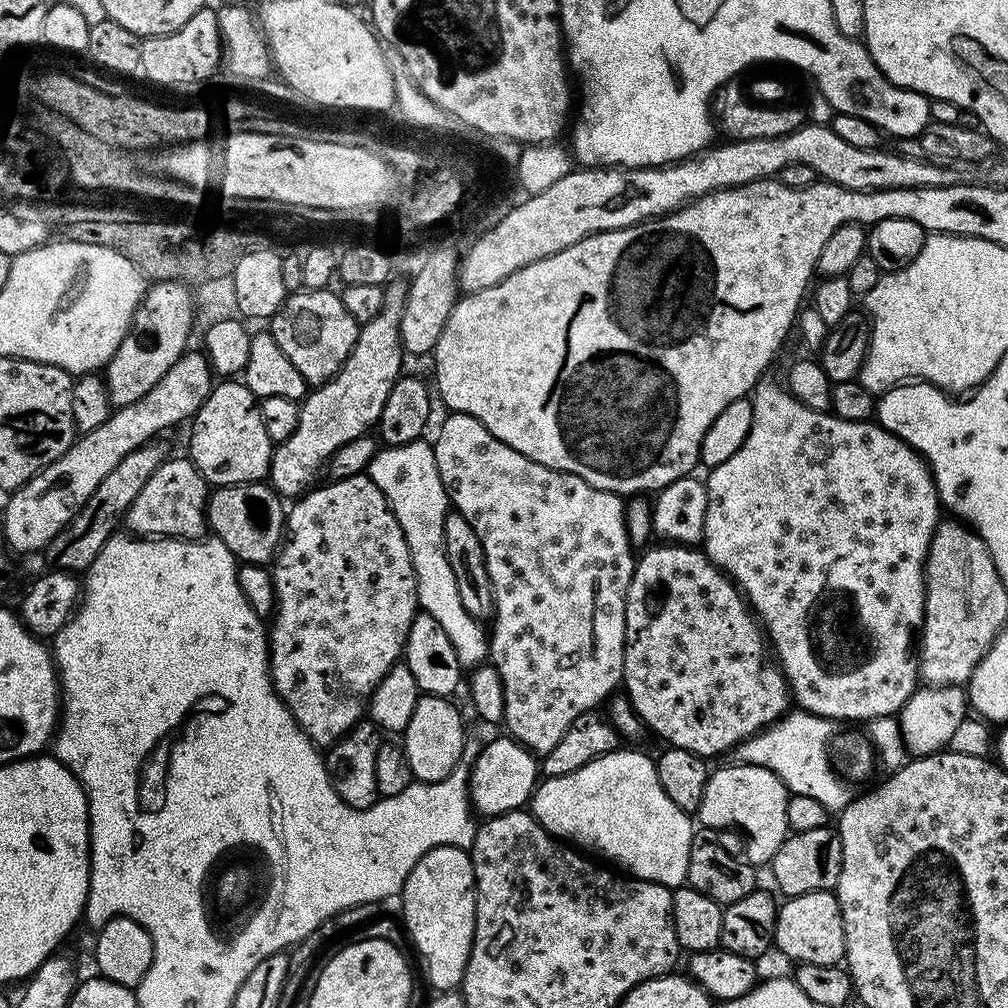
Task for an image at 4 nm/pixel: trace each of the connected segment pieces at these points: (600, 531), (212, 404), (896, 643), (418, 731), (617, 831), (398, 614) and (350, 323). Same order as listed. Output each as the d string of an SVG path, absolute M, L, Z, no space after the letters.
M452 412L441 422L432 449L434 462L438 462L438 478L442 478L449 505L460 512L462 518L466 518L466 522L474 526L478 538L482 538L482 550L486 554L486 570L490 574L494 601L494 615L490 620L490 663L498 682L504 687L503 727L507 735L517 740L523 748L542 758L550 754L554 746L558 746L562 734L569 732L581 717L588 714L583 712L590 711L595 704L603 705L621 687L624 679L624 599L628 596L628 587L637 562L634 552L632 556L634 545L626 530L625 497L619 492L607 492L590 486L590 482L578 478L578 474L559 472L550 466L542 466L542 462L534 462L534 458L526 458L526 454L514 450L514 446L506 446L506 442L494 438L494 434L490 434L490 430L482 426L482 422L461 412Z
M239 379L217 383L190 427L192 437L188 440L187 455L209 485L255 484L269 475L274 445L270 434L266 434L258 397Z
M761 379L760 383L750 393L752 409L754 410L754 422L750 422L750 434L746 434L746 442L742 442L742 447L727 462L722 462L722 466L711 469L707 473L706 526L704 527L702 551L708 555L710 562L714 562L714 566L721 568L732 579L732 583L740 589L744 599L748 601L749 608L752 609L757 621L759 621L763 631L766 633L767 643L770 645L771 651L778 661L778 667L784 674L785 681L791 695L794 697L795 703L797 700L800 703L797 705L803 711L812 712L816 716L823 716L833 722L839 722L839 720L863 720L863 722L869 722L878 719L880 716L895 717L905 702L911 698L912 692L917 690L918 681L920 680L920 665L917 653L914 651L914 636L912 640L912 631L915 628L917 631L924 622L924 563L928 557L928 547L932 541L936 525L942 519L940 495L936 493L936 483L932 480L932 470L928 467L927 460L916 449L911 448L906 442L899 440L894 433L886 431L879 424L867 420L863 420L862 422L846 422L846 418L838 418L832 415L831 411L819 412L818 410L810 410L810 406L802 406L802 402L798 402L798 398L794 398L783 383L775 384L774 381L768 379Z
M421 695L402 733L406 762L410 762L410 770L419 783L433 784L445 780L464 760L464 720L452 702L447 696Z
M640 750L628 751L632 752L608 752L582 766L582 770L574 770L574 774L541 779L530 801L532 817L551 836L577 849L587 850L589 853L597 852L592 853L597 857L605 856L606 859L613 860L608 862L617 869L625 868L620 870L629 877L664 884L675 890L688 879L688 859L694 827L692 828L691 822L688 821L691 820L689 813L678 810L678 806L674 806L674 802L666 798L666 790L662 790L662 782L658 782L655 759L651 755L648 757L644 752L636 752Z
M366 474L332 480L328 484L321 483L303 493L295 501L296 504L286 512L286 539L281 543L271 565L272 587L276 590L276 606L270 620L268 634L268 671L272 673L272 685L276 687L281 702L290 710L290 714L313 744L331 746L341 740L361 723L366 712L368 697L376 691L376 687L384 681L384 675L397 667L404 655L404 644L408 641L412 619L418 614L416 598L416 575L410 558L410 550L404 541L402 526L398 526L398 518L394 518L394 510L386 502L382 490Z
M318 288L291 293L270 317L270 331L274 342L278 342L282 349L282 354L290 358L294 370L302 374L309 386L319 386L338 374L338 370L354 350L360 325L344 309L344 303L335 291L332 293L328 288Z

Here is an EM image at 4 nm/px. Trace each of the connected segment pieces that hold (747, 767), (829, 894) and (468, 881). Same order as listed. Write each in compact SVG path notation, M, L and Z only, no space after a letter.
M732 762L729 768L720 768L709 775L706 782L706 794L702 794L702 802L698 813L699 822L703 827L713 830L721 830L720 828L737 828L738 831L744 832L744 852L749 864L753 866L771 865L774 854L778 854L778 850L782 846L782 842L787 840L790 835L790 829L786 822L786 806L788 805L788 797L790 793L785 788L783 782L777 778L770 770L766 770L762 766L754 766L753 764L741 764Z
M835 891L811 892L789 896L779 905L776 914L775 947L792 962L831 968L844 960L844 927L842 910Z
M463 848L430 850L410 870L402 899L402 924L424 959L424 972L429 982L440 994L459 989L470 958L476 921L476 879L471 855Z

